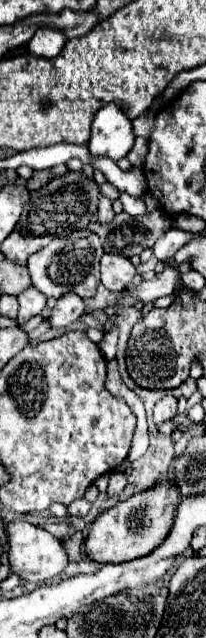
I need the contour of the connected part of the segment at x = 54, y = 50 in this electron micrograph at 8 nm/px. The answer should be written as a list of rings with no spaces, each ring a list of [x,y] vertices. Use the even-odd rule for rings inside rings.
[[[41,27],[33,39],[29,41],[29,51],[37,57],[45,57],[45,59],[51,59],[51,57],[57,57],[65,45],[65,35],[61,35],[61,31],[53,31],[49,27]]]

